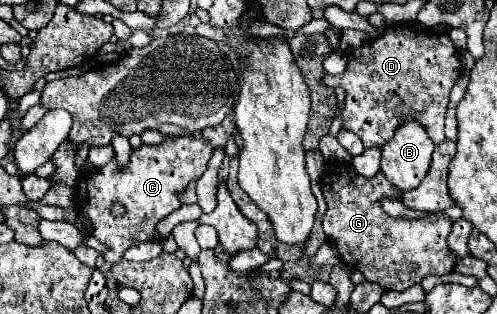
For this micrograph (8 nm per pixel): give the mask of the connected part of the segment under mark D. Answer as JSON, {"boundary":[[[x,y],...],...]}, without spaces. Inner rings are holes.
{"boundary":[[[396,26],[396,28],[386,28],[384,36],[376,40],[364,42],[360,48],[356,48],[350,54],[346,72],[340,76],[330,76],[326,74],[322,78],[324,84],[330,88],[342,86],[346,90],[346,102],[344,102],[344,128],[360,136],[366,148],[370,146],[384,146],[392,136],[394,130],[406,122],[406,120],[416,120],[420,122],[430,140],[434,144],[444,142],[444,118],[446,118],[446,106],[448,106],[448,94],[454,86],[454,82],[460,76],[460,56],[458,50],[454,48],[452,40],[444,30],[428,30],[428,28],[412,28],[412,26]]]}

